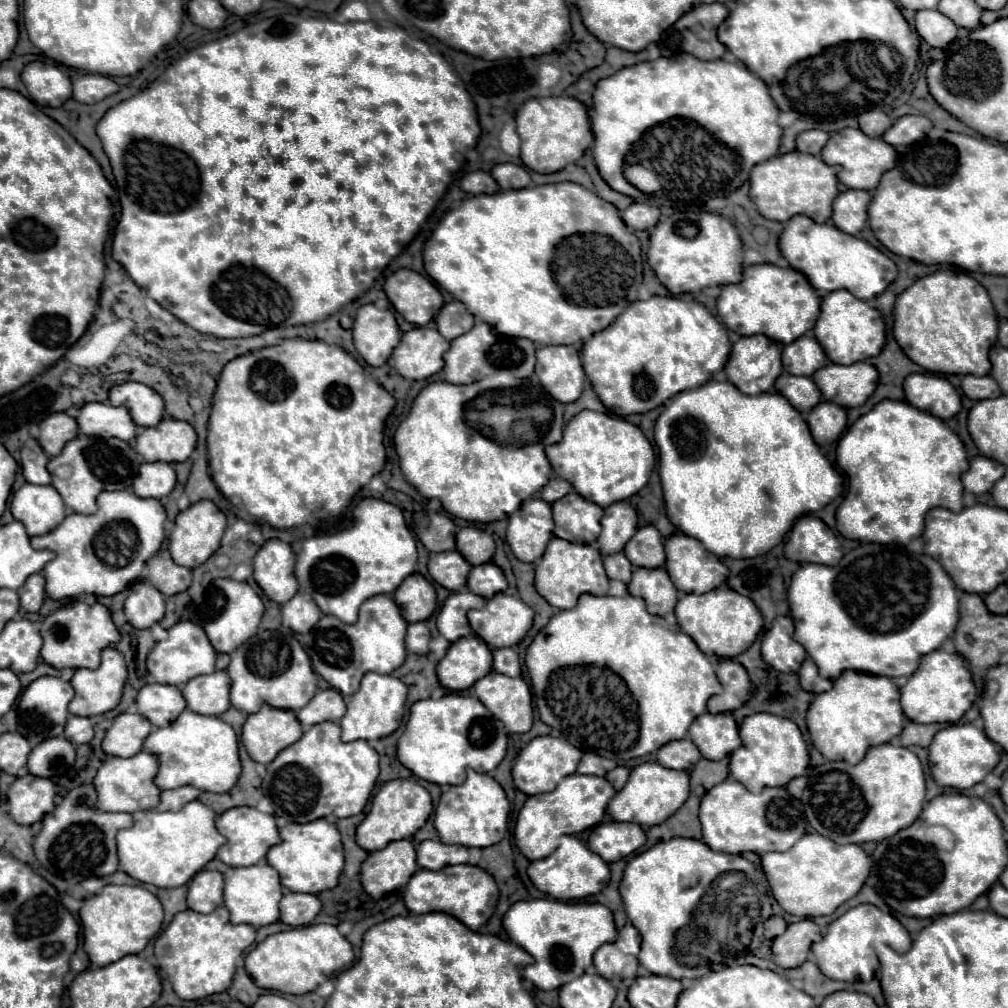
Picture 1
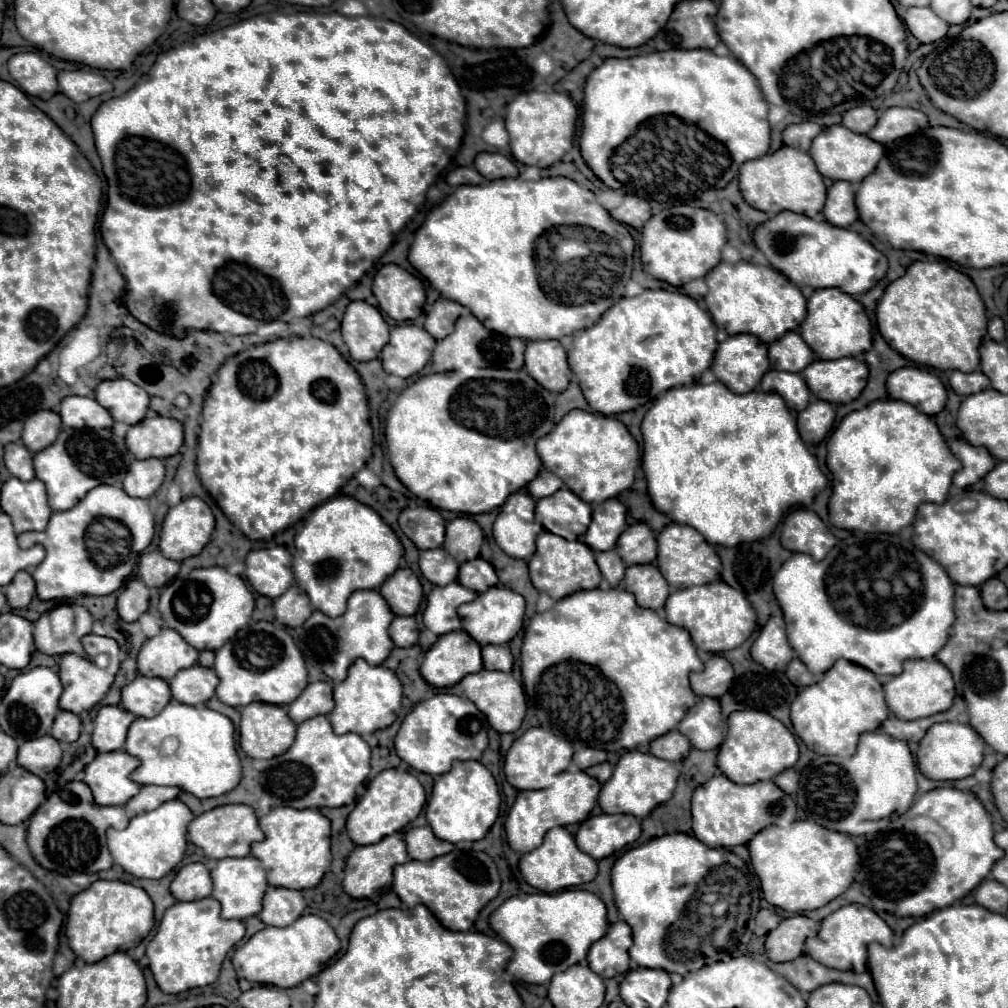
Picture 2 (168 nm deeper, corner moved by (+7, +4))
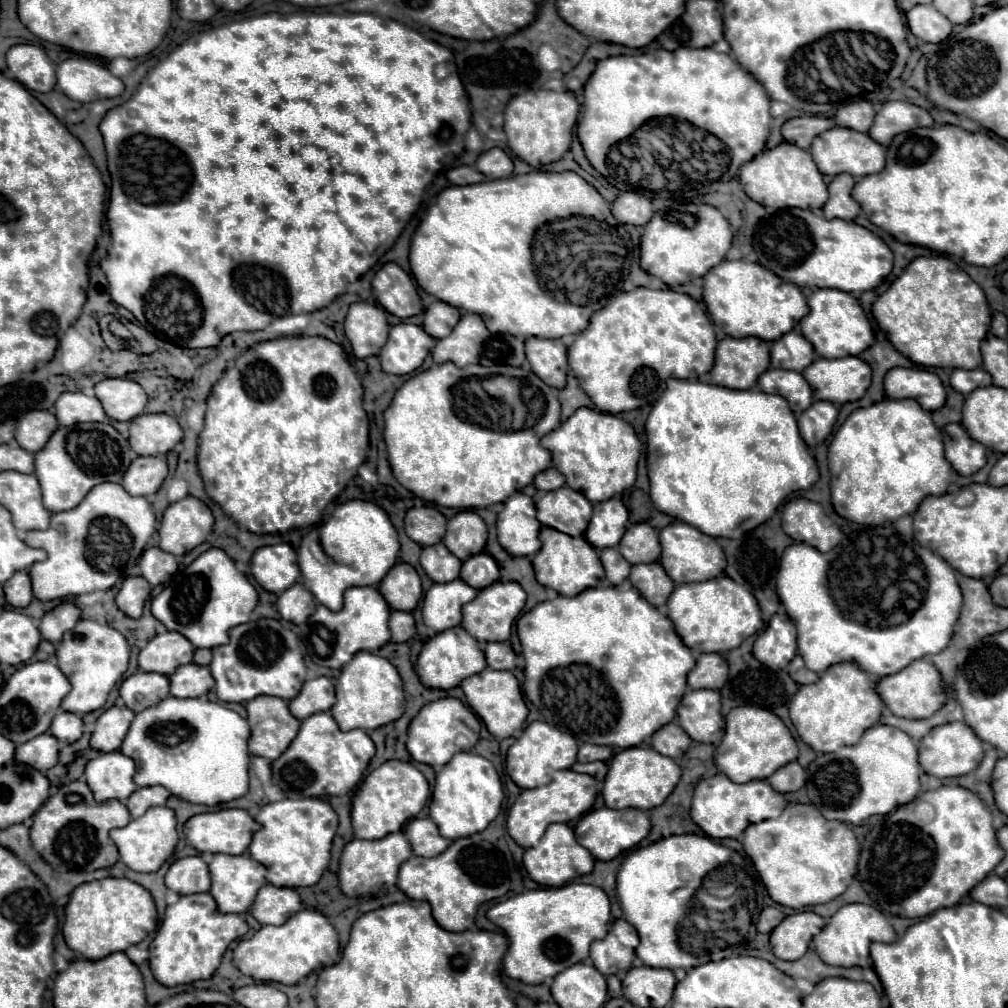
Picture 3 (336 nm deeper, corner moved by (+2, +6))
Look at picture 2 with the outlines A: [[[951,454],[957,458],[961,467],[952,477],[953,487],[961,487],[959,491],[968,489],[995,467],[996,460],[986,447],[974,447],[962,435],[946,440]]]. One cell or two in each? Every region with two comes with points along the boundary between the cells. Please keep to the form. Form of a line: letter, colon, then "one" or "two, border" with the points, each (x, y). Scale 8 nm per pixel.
A: one

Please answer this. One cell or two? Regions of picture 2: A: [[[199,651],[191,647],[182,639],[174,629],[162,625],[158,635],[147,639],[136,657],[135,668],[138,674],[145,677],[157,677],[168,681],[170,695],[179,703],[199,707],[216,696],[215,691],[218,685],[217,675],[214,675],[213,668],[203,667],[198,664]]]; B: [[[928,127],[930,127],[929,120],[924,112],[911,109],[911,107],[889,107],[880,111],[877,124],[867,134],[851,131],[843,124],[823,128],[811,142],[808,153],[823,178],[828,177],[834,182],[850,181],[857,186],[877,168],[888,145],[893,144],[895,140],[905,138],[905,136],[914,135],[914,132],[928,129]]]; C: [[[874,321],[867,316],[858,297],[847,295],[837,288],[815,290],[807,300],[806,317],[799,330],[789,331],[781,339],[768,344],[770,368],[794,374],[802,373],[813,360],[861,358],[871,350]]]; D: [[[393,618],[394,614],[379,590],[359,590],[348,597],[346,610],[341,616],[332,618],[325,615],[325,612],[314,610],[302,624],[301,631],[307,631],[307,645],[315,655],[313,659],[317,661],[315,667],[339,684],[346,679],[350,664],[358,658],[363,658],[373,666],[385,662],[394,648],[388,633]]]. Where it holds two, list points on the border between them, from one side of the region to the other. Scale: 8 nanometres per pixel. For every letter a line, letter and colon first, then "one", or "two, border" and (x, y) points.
A: two, border (197, 664), (181, 668), (168, 682)
B: two, border (865, 134), (880, 142), (885, 148)
C: two, border (799, 330), (798, 333), (801, 338), (817, 357)
D: one

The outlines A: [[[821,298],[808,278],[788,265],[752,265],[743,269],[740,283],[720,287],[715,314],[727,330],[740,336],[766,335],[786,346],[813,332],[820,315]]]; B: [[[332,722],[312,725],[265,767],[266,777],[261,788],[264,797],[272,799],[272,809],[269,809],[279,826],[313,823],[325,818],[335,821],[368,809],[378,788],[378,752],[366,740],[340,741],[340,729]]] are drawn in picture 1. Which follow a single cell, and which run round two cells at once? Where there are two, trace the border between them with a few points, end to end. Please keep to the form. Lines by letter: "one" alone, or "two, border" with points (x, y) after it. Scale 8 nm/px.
A: one
B: one

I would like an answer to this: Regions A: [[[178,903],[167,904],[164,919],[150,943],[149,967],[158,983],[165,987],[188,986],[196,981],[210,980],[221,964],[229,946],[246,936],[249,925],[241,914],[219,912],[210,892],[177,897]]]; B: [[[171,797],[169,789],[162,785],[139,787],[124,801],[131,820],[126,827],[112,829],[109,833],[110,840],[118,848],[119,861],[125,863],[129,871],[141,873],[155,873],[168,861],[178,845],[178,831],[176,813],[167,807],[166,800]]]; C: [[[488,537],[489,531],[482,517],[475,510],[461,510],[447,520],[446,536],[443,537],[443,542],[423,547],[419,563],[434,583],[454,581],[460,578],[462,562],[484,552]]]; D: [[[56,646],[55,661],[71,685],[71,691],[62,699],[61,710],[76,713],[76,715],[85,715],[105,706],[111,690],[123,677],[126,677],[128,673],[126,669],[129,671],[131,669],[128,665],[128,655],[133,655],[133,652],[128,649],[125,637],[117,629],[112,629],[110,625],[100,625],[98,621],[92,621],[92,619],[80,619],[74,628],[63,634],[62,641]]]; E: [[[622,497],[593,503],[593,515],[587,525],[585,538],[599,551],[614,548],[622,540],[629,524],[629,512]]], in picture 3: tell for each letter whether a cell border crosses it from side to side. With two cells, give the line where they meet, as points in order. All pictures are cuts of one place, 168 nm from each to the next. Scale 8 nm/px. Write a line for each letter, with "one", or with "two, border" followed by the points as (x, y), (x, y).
A: one
B: two, border (164, 804), (150, 807), (141, 815), (131, 818)
C: two, border (443, 541), (443, 544), (459, 560), (463, 561)
D: one
E: one

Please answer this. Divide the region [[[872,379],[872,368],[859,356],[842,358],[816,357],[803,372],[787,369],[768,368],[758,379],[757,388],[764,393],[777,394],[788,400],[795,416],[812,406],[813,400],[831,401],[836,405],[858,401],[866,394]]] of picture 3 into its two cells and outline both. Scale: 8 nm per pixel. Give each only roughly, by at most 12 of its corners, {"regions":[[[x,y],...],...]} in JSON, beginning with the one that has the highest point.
{"regions":[[[859,356],[816,357],[802,375],[813,400],[839,406],[866,394]],[[768,368],[764,393],[786,398],[796,417],[812,406],[802,372]]]}

